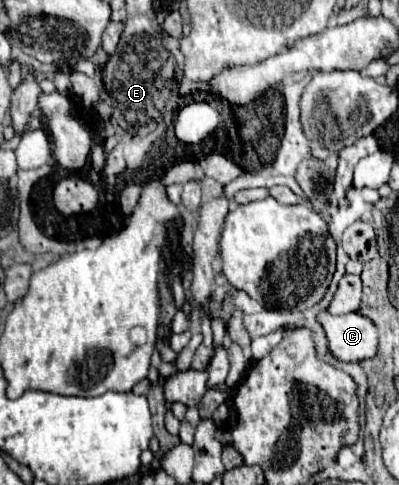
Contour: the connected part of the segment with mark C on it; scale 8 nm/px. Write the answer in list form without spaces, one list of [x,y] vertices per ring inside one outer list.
[[[321,312],[317,320],[325,328],[329,350],[339,360],[361,362],[377,354],[379,328],[375,328],[375,322],[367,320],[363,314],[349,312],[333,316],[329,312]]]

